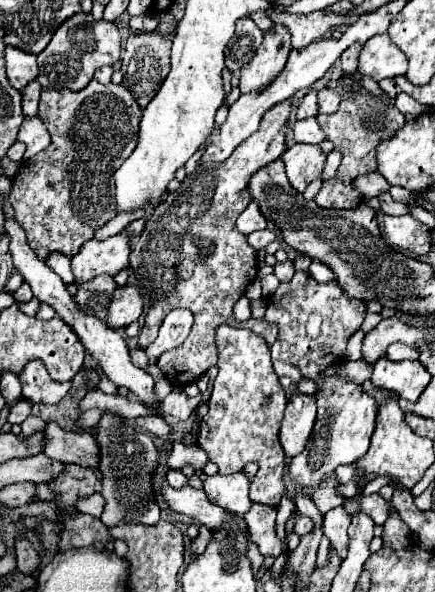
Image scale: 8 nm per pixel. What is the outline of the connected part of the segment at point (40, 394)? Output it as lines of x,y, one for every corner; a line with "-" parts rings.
40,360
26,364
18,378
22,382
22,396
26,400
42,404
58,404
72,386
70,382
54,382

